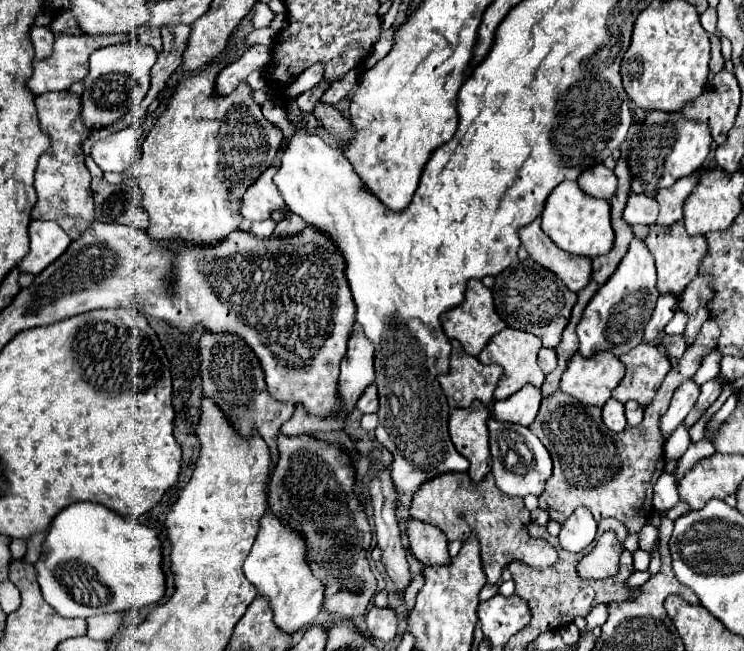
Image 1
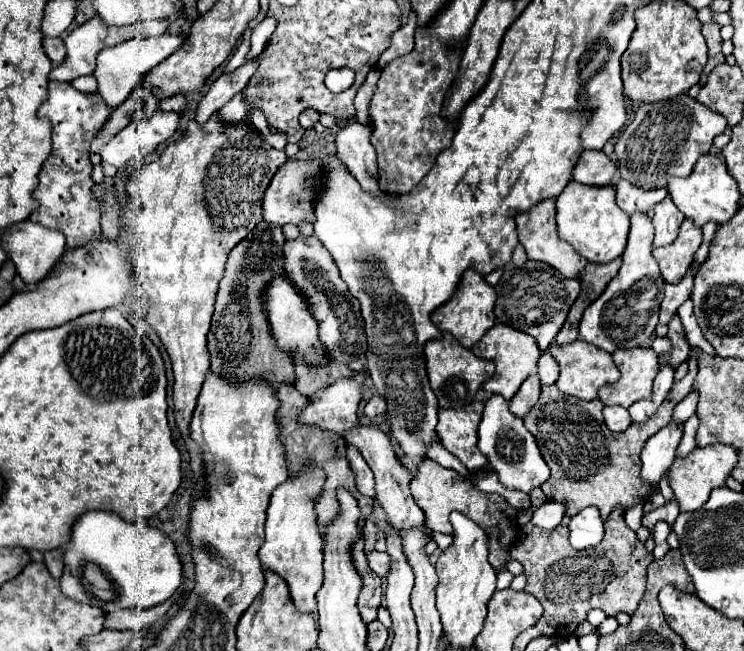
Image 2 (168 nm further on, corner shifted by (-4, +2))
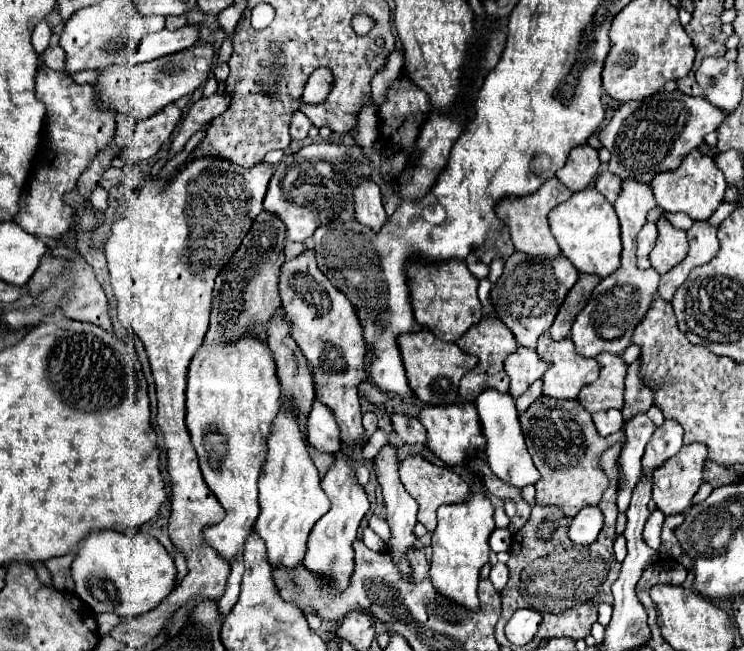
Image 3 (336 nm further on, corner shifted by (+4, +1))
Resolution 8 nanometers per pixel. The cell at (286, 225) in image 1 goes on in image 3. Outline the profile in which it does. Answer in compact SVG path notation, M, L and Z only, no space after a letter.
M313 251L283 263L279 293L285 309L285 319L291 321L293 339L309 359L311 375L315 381L315 399L327 405L339 425L341 443L347 447L363 447L363 425L357 385L367 379L365 371L365 339L363 327L351 301L327 281L315 263Z

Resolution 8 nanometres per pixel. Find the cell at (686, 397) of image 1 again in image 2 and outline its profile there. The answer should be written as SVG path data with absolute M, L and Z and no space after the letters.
M671 420L667 426L663 426L659 432L655 432L641 452L641 478L645 484L657 484L661 474L673 464L675 460L675 448L681 440L681 424Z

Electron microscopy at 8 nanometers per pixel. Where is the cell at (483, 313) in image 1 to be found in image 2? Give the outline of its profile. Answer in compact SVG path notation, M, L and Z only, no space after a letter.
M467 270L463 274L463 280L459 284L459 292L441 308L437 308L431 314L431 320L435 322L435 326L443 332L451 332L461 344L463 348L471 348L475 342L479 342L487 330L491 330L495 326L495 288L489 286L485 282L485 278L481 274L477 274L475 270Z

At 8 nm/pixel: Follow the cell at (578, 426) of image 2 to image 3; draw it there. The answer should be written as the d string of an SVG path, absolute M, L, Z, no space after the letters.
M545 395L519 415L519 423L533 463L541 473L541 479L535 483L537 505L557 505L567 517L575 517L585 505L597 505L609 485L607 475L599 467L599 457L615 441L625 441L625 433L601 437L593 427L591 413L579 401L561 401Z

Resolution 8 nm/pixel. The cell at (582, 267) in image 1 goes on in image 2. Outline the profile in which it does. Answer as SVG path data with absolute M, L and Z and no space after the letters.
M555 200L539 202L531 210L521 212L517 216L517 234L519 234L519 242L525 246L525 252L527 252L529 260L545 262L545 264L553 266L555 270L559 270L567 278L579 278L583 268L589 264L583 256L579 256L575 252L575 248L571 248L565 240L561 240L557 236L557 228L555 228Z

